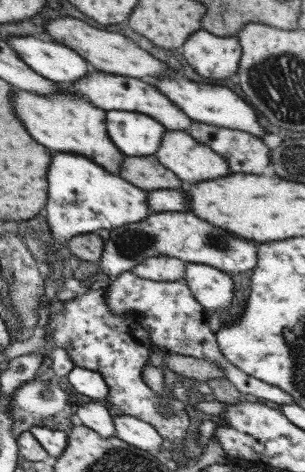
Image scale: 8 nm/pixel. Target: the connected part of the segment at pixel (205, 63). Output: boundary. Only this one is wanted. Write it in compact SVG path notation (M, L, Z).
M200 29L188 37L182 49L182 55L202 77L226 79L232 77L239 67L241 46L234 37L219 37Z

